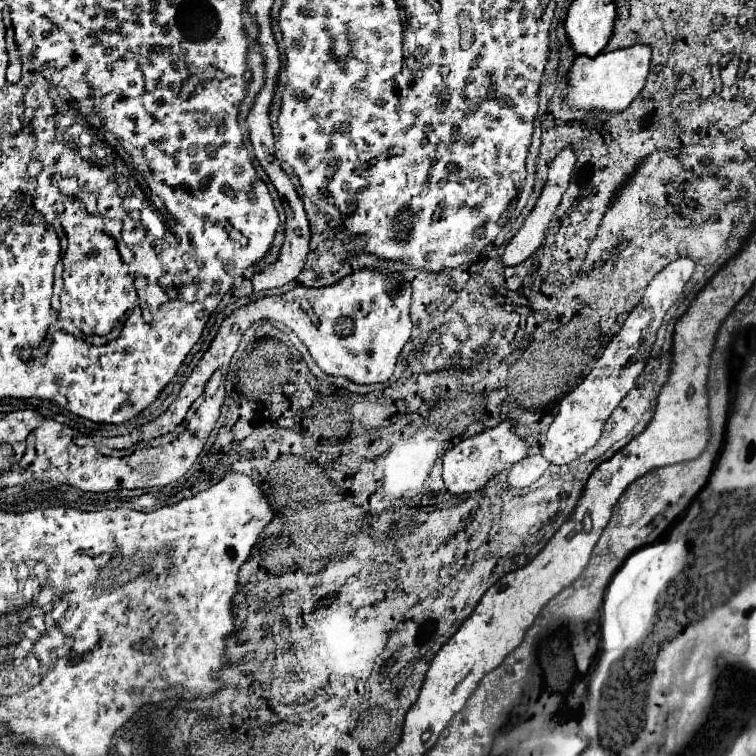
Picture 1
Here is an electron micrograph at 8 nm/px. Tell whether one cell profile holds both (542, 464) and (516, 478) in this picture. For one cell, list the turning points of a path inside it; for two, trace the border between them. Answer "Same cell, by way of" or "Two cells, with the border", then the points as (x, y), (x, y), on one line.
Same cell, by way of (530, 473)

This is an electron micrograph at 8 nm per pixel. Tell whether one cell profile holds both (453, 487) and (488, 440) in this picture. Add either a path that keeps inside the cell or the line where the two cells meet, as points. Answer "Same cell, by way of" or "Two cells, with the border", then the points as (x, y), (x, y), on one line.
Same cell, by way of (455, 487)

